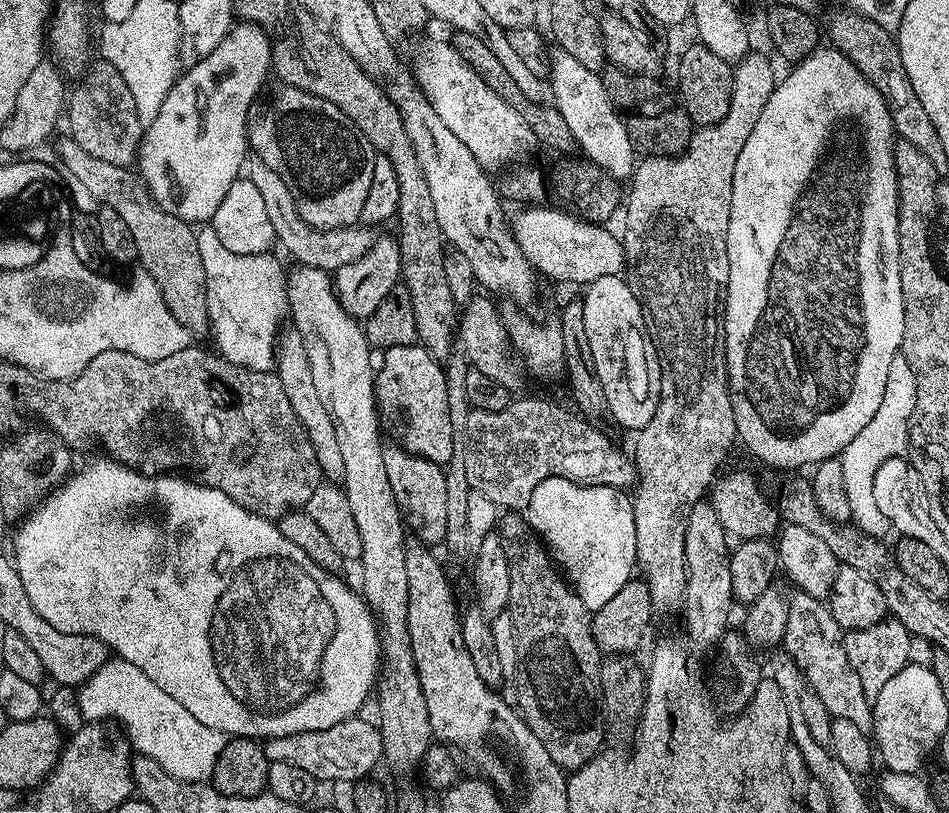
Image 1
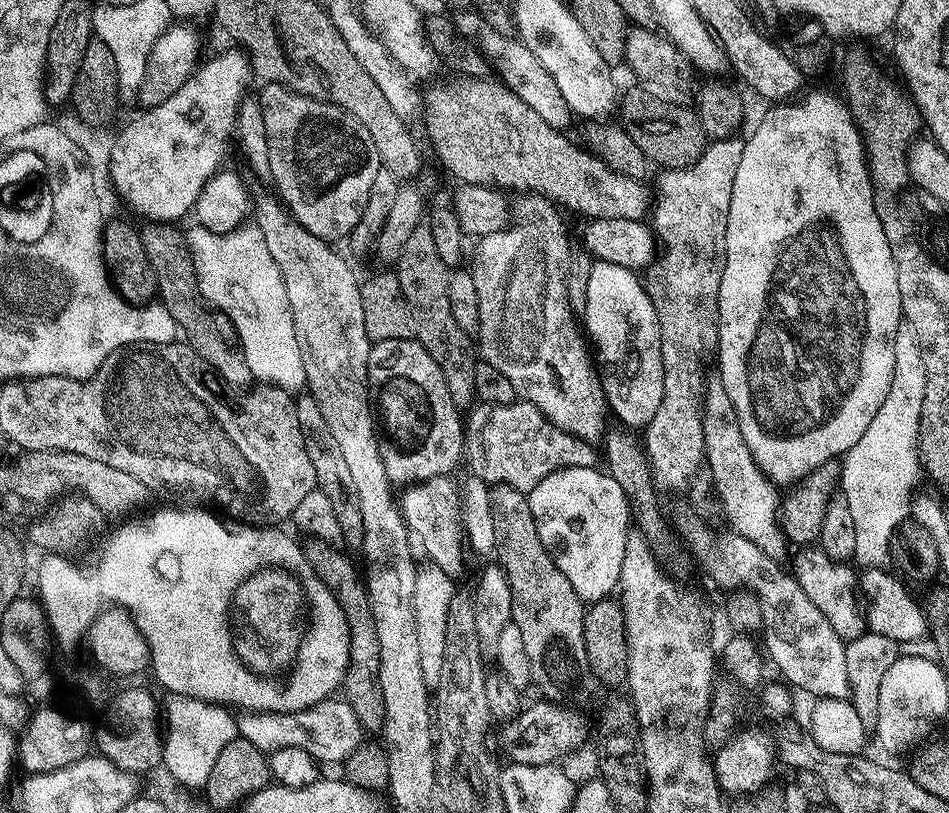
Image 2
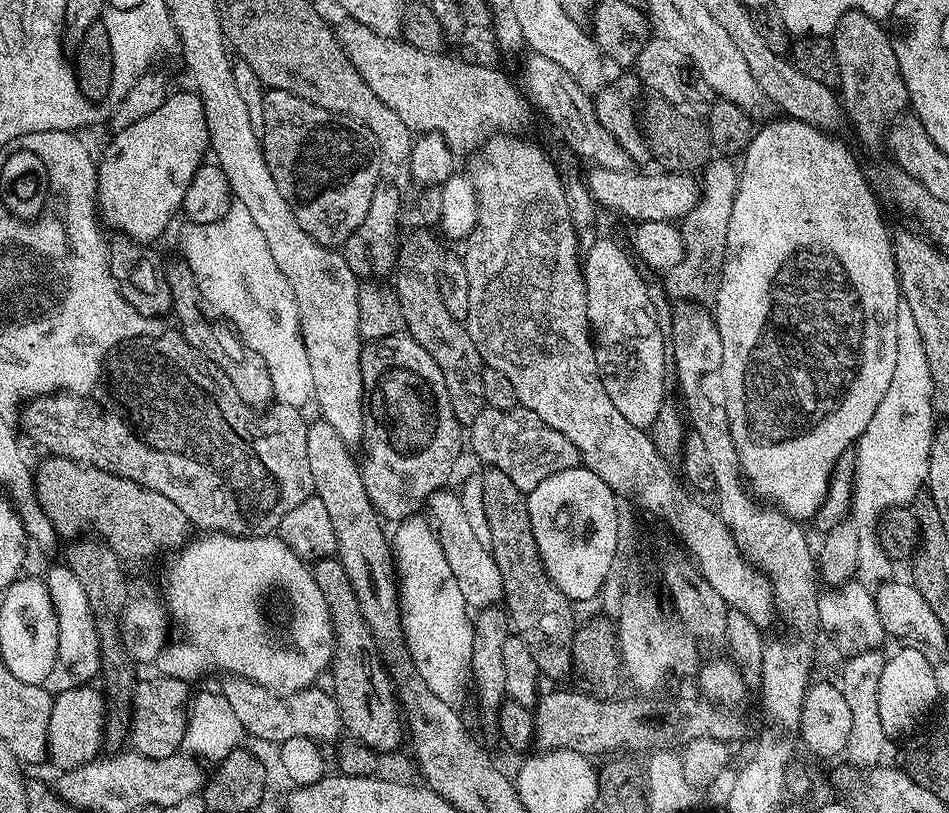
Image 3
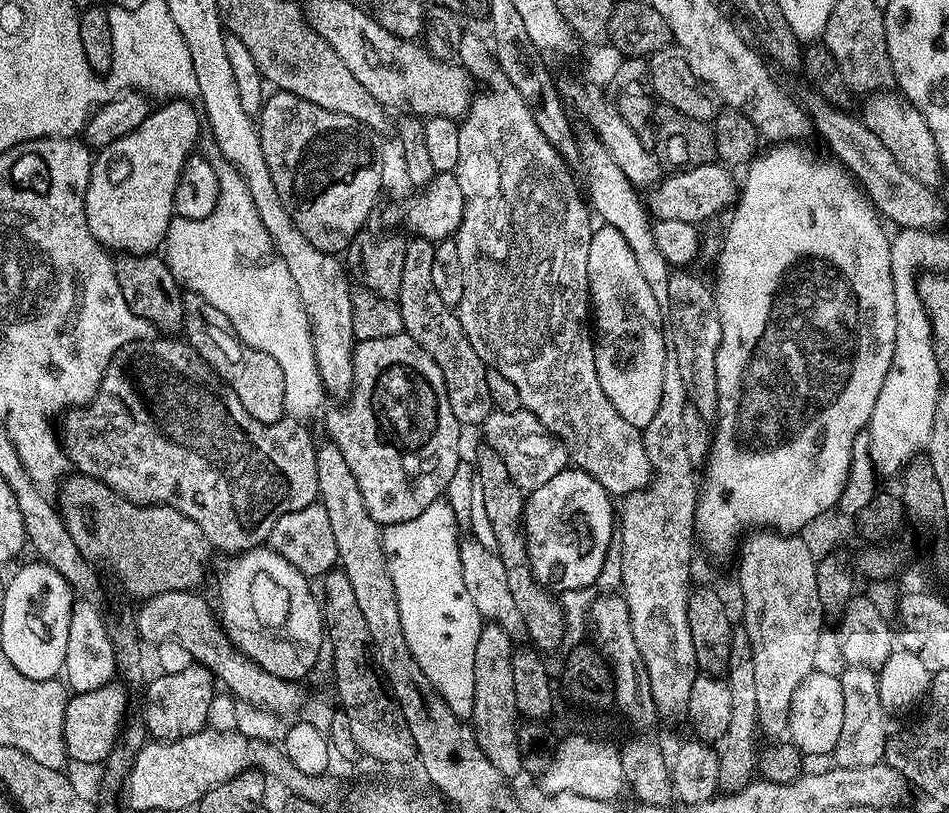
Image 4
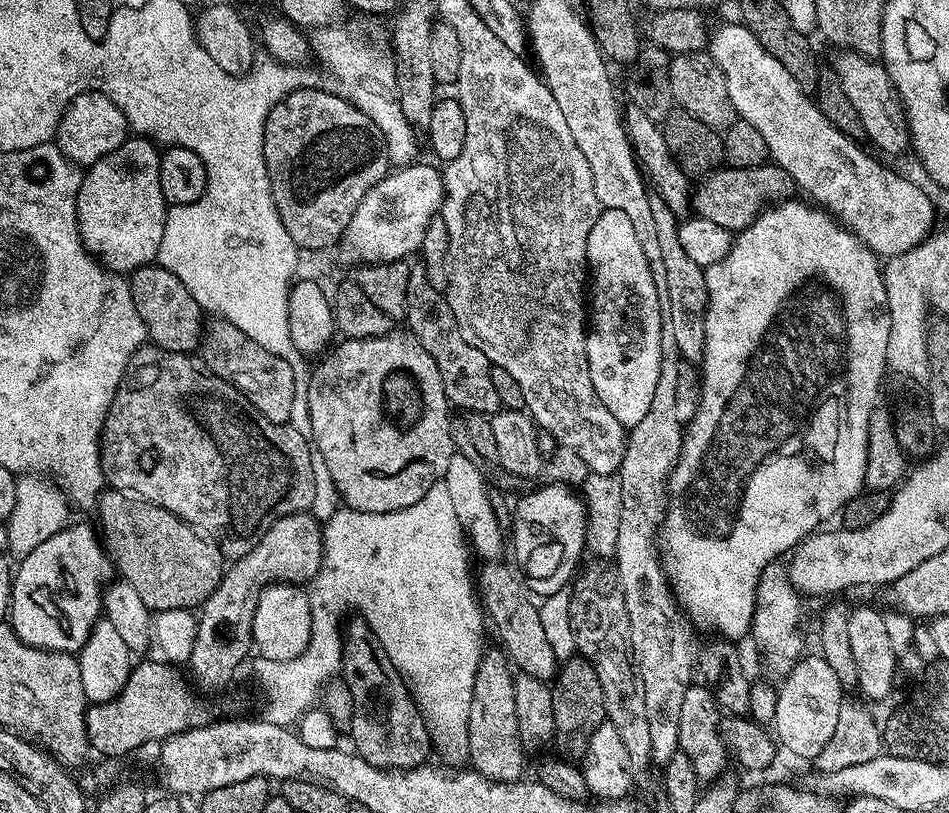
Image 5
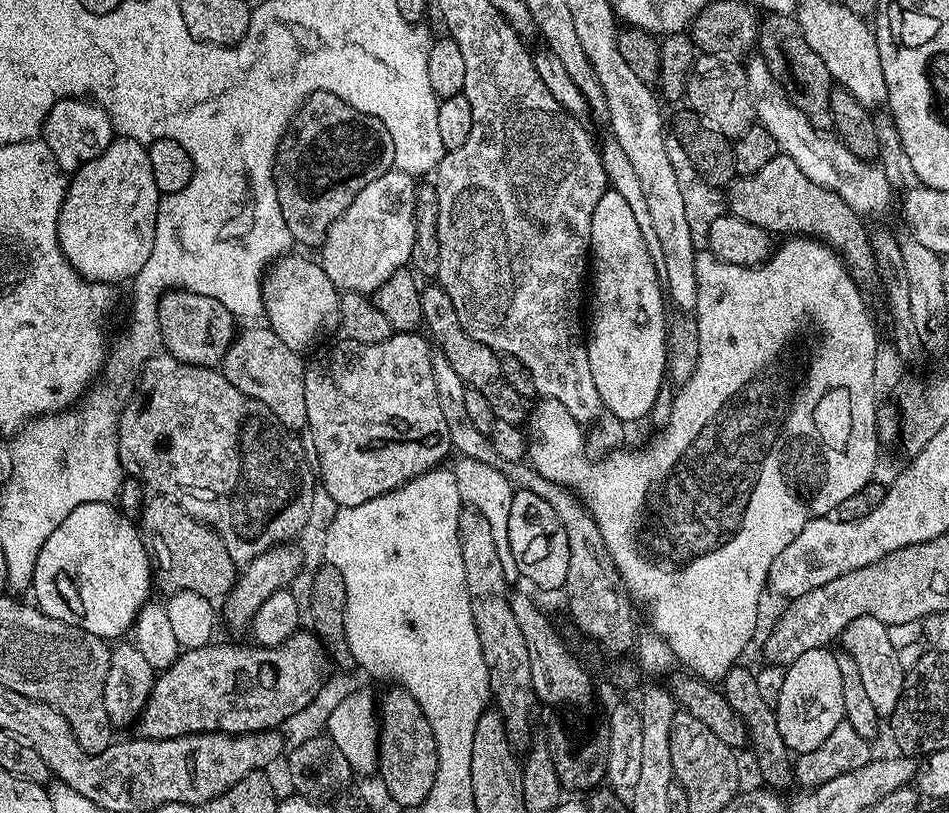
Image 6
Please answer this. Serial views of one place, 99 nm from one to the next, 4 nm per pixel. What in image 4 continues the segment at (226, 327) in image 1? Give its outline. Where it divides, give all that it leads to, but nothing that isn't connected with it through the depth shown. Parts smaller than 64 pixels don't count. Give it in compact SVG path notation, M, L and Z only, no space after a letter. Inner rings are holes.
M223 163L216 164L220 193L214 210L210 210L206 218L197 220L173 215L168 233L164 236L162 258L175 274L177 282L188 292L198 294L208 304L213 304L218 311L226 314L226 318L230 318L232 329L243 344L248 344L254 350L262 350L262 354L270 354L270 358L274 358L274 362L282 366L282 378L286 382L285 413L293 420L312 422L316 415L316 419L321 415L325 407L323 404L326 389L320 381L318 362L314 358L312 328L308 325L308 315L302 306L298 286L294 286L294 278L290 276L286 262L266 230L264 219L260 217L260 211L243 173L235 164Z

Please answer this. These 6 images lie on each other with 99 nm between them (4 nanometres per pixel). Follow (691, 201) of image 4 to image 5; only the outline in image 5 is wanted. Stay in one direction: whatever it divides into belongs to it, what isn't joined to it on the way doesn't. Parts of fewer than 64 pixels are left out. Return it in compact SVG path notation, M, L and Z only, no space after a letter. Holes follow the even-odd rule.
M765 162L756 168L729 168L721 166L705 175L692 194L692 208L695 215L718 222L727 232L739 234L746 226L756 221L765 207L781 198L793 195L794 185L788 172L777 164Z

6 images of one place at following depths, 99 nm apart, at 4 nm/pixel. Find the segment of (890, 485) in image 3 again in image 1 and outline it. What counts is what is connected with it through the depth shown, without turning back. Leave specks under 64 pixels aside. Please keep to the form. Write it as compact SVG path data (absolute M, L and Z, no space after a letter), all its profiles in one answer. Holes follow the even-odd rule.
M898 354L894 362L890 362L890 374L886 374L886 394L882 394L882 406L878 406L874 418L866 422L862 434L853 438L850 446L846 446L839 454L838 459L842 462L842 475L846 482L846 495L850 501L851 523L871 536L884 538L890 532L886 514L882 514L874 499L874 474L878 466L882 466L882 462L895 456L904 456L909 451L908 427L917 402L918 382L914 378L914 370L910 370L910 362L906 362L903 354Z

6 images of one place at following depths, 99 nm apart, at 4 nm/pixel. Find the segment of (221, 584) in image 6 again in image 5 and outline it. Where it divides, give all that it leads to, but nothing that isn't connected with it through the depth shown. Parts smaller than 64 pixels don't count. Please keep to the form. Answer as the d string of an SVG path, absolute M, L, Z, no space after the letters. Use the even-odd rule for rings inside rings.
M108 490L99 497L102 543L117 573L121 572L123 583L134 586L138 598L153 613L171 608L195 609L203 606L206 598L214 594L218 582L226 571L226 560L219 548L207 536L196 531L185 520L179 520L170 510L157 504L147 504L126 492Z

